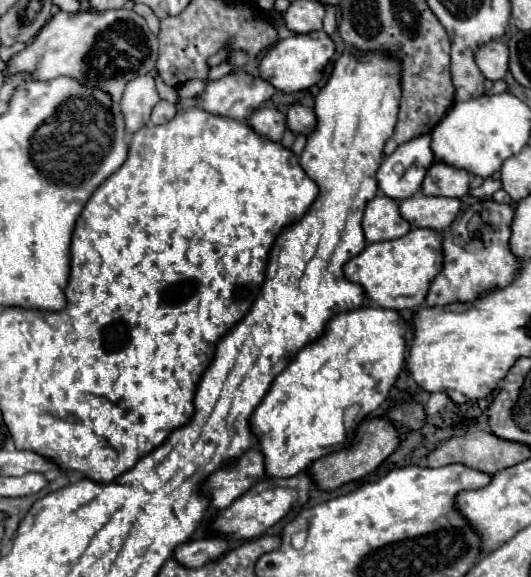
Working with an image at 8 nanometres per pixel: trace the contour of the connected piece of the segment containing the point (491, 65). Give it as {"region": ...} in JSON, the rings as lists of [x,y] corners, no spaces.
{"region":[[[490,41],[474,53],[474,61],[486,79],[498,81],[508,71],[508,47],[502,41]]]}

